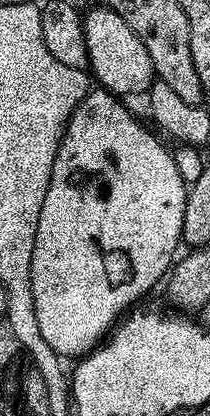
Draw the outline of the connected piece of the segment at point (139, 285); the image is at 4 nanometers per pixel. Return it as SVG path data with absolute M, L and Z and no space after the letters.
M103 87L93 88L80 100L78 107L70 115L67 127L64 128L64 138L60 140L58 155L54 159L54 171L50 175L50 187L46 187L46 199L42 199L42 215L38 215L40 229L34 235L32 260L34 315L38 315L38 327L42 331L42 339L46 339L46 343L50 343L52 350L64 359L69 359L68 357L74 359L91 352L105 338L109 330L121 320L122 314L132 307L130 305L138 297L150 292L159 281L161 284L167 278L178 257L176 248L182 245L183 212L186 211L188 189L176 166L173 150L171 148L168 150L163 145L165 142L147 124L144 126L120 101L123 100L117 94Z

